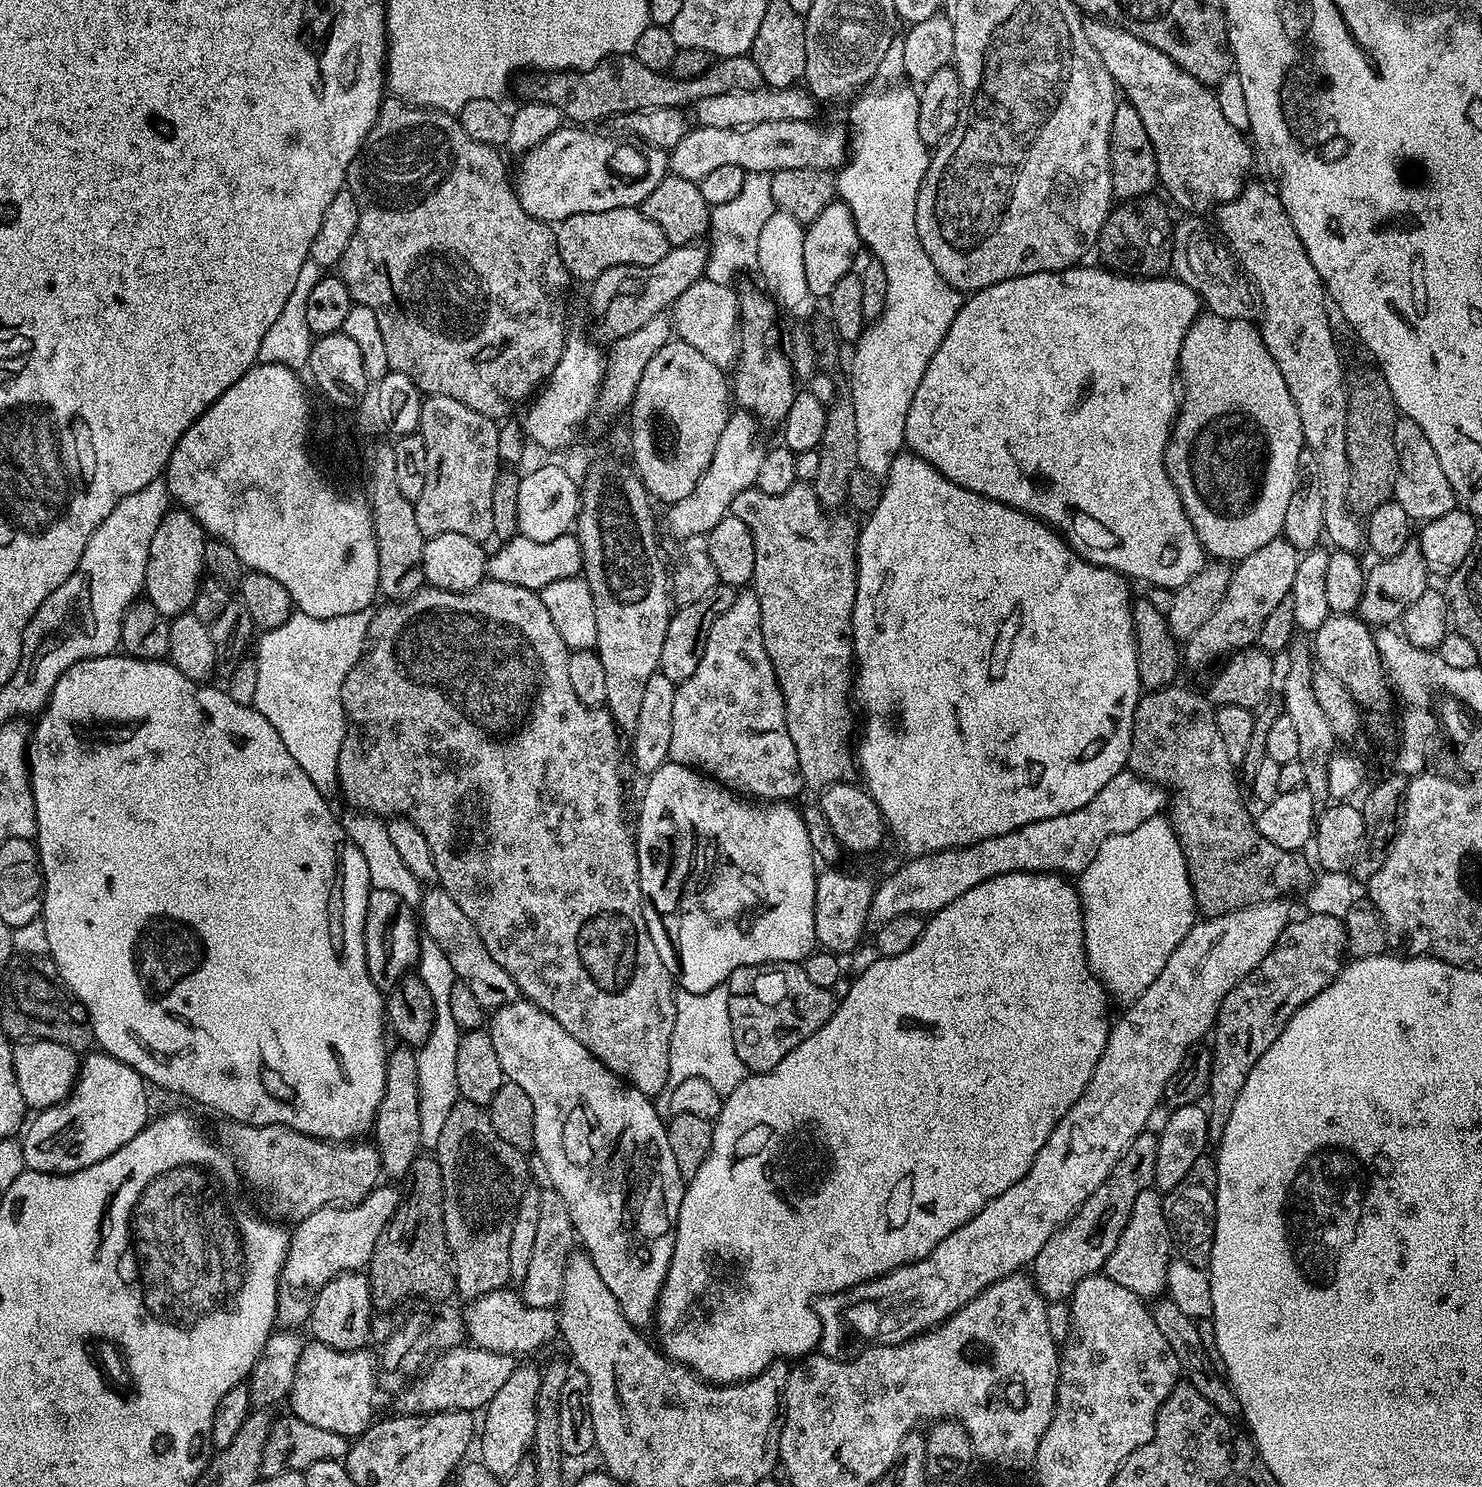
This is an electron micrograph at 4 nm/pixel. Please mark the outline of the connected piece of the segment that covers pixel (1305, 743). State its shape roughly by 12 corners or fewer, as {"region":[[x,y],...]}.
{"region":[[1304,640],[1286,649],[1283,711],[1298,729],[1304,783],[1328,795],[1338,741],[1311,689],[1314,652]]}

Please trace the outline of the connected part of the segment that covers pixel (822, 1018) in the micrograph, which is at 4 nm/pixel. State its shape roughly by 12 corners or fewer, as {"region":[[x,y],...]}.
{"region":[[796,962],[726,981],[734,1050],[769,1072],[836,1013]]}

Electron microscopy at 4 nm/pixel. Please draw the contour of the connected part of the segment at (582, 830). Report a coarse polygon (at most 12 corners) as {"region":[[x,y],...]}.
{"region":[[539,592],[372,612],[340,792],[669,1087],[622,733]]}

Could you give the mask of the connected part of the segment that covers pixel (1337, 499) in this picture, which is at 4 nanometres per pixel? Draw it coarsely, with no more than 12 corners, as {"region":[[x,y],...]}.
{"region":[[1273,189],[1219,205],[1260,336],[1318,456],[1333,549],[1348,506],[1346,368],[1318,278]]}

